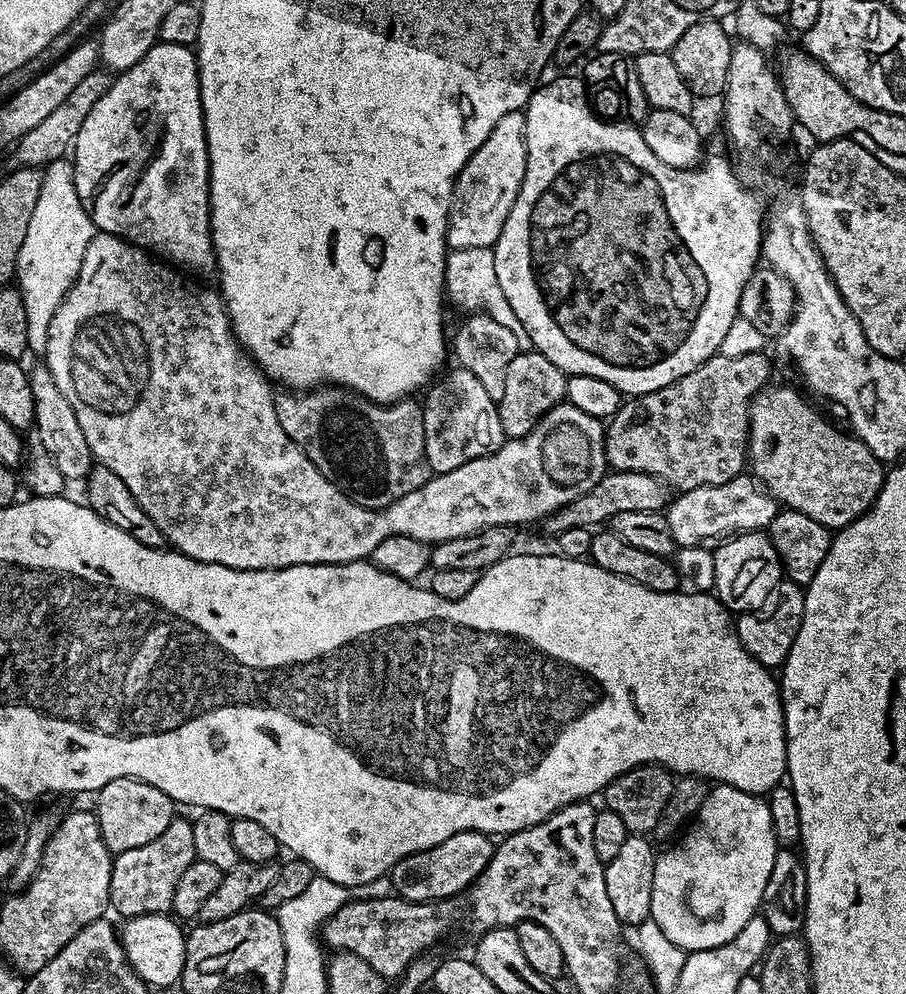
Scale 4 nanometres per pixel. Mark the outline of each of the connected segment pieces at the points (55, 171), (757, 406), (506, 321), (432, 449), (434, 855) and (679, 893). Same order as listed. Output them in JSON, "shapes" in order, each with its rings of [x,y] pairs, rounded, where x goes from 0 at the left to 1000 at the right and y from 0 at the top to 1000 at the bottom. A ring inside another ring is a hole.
{"shapes":[[[[61,161],[47,170],[47,174],[46,191],[42,191],[42,207],[38,207],[38,215],[33,218],[29,243],[24,243],[24,252],[20,252],[15,279],[29,308],[31,348],[41,356],[49,353],[55,334],[55,320],[60,320],[71,298],[79,291],[84,277],[91,272],[91,260],[95,260],[95,247],[99,247],[102,238],[108,232],[86,199],[79,161]]],[[[852,389],[837,395],[826,411],[829,478],[865,511],[881,513],[915,533],[942,527],[975,493],[977,468],[944,437],[926,435],[908,423],[876,391]]],[[[529,248],[526,251],[498,251],[490,266],[490,289],[491,299],[513,315],[535,314],[545,320],[547,324],[563,332],[563,336],[571,341],[572,352],[574,354],[585,354],[589,352],[588,341],[584,334],[572,323],[572,318],[563,309],[563,304],[558,303],[554,296],[554,290],[549,285],[549,277],[545,273],[544,248]]],[[[507,368],[500,371],[500,374],[491,373],[471,391],[472,399],[466,402],[470,465],[481,477],[506,473],[506,469],[514,469],[514,465],[523,465],[523,461],[545,457],[558,442],[549,403],[536,396],[532,384],[528,384],[519,372]]],[[[507,837],[492,843],[492,847],[483,847],[483,851],[444,863],[430,878],[434,898],[443,905],[456,905],[462,909],[507,902],[536,875],[545,856],[544,846],[539,845],[542,844],[532,837]]],[[[805,789],[783,792],[775,811],[746,847],[743,853],[730,856],[724,863],[722,895],[717,903],[719,929],[725,930],[744,952],[759,960],[797,952],[837,921],[845,886],[854,872],[859,846],[850,827],[848,806],[843,801],[823,799],[823,795],[815,795]]]]}

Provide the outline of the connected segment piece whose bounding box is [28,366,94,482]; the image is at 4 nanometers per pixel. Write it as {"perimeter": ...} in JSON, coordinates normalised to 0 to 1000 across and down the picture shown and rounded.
{"perimeter":[[[51,368],[43,369],[31,374],[33,392],[38,396],[40,443],[44,449],[50,451],[51,457],[71,478],[72,484],[92,484],[104,470],[102,454],[99,449],[95,449],[95,437],[91,437],[91,429],[86,429],[82,408],[77,408],[77,404],[73,404],[73,400],[68,396],[68,392],[64,392],[64,387],[60,384],[60,376],[55,376],[55,372]]]}

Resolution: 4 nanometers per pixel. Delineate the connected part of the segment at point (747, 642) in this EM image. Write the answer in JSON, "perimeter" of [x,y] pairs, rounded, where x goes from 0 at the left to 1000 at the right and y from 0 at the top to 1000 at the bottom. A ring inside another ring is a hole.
{"perimeter":[[[863,581],[850,598],[837,610],[827,616],[816,617],[811,621],[812,641],[823,650],[823,654],[841,670],[849,674],[860,673],[872,658],[872,650],[876,650],[876,642],[885,630],[887,621],[889,593],[869,581]]]}

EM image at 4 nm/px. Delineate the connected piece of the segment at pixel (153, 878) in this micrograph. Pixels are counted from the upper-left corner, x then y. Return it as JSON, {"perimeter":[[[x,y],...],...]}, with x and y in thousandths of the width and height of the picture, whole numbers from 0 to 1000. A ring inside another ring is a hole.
{"perimeter":[[[192,823],[170,847],[161,847],[161,851],[148,851],[148,855],[127,858],[124,866],[124,882],[121,883],[121,906],[125,914],[129,913],[137,924],[155,921],[174,921],[189,919],[192,907],[192,891],[196,891],[196,883],[205,871],[215,867],[214,835],[212,825]]]}

